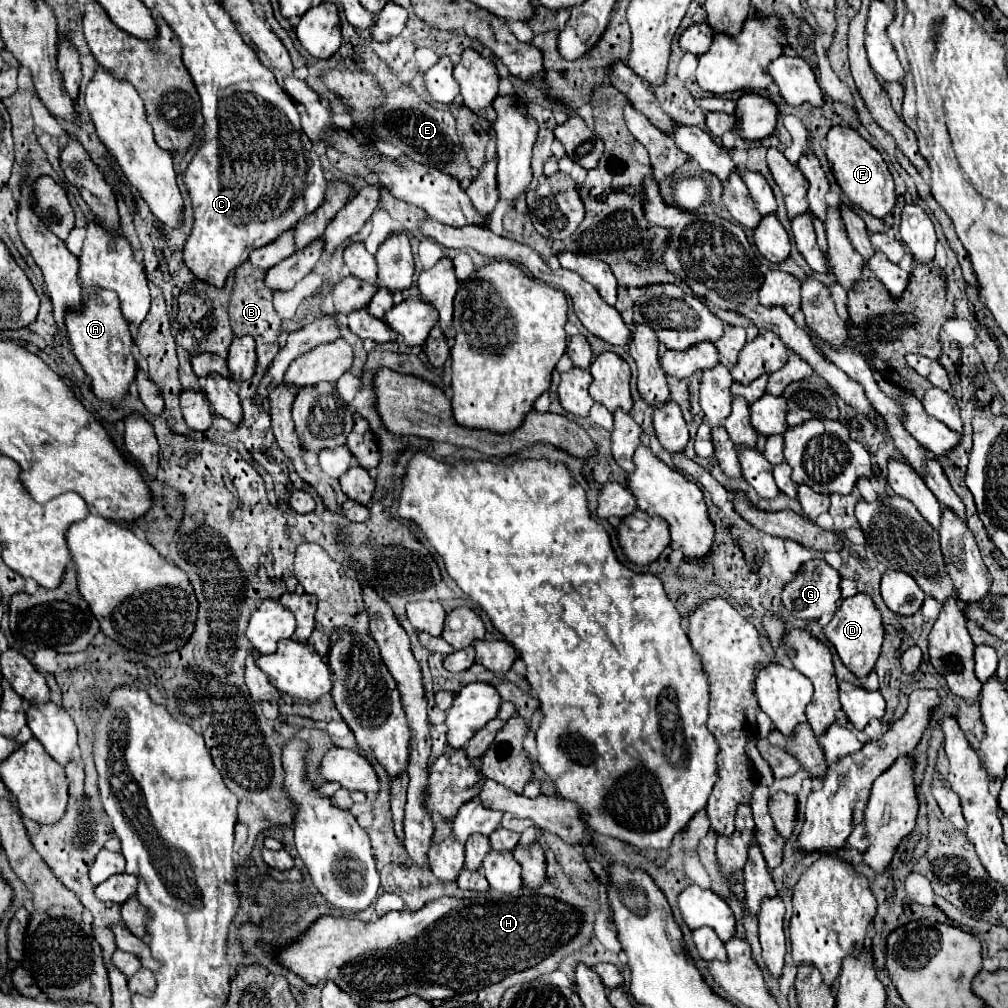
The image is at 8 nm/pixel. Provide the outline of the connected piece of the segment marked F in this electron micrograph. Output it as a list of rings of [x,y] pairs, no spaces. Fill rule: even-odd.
[[[834,125],[828,131],[826,141],[828,141],[826,157],[828,157],[828,163],[832,167],[832,173],[840,185],[842,193],[848,199],[852,199],[854,205],[872,213],[878,219],[884,219],[888,213],[892,213],[892,209],[896,205],[896,201],[894,201],[894,179],[888,171],[886,161],[882,159],[882,155],[866,139],[862,139],[852,127]]]

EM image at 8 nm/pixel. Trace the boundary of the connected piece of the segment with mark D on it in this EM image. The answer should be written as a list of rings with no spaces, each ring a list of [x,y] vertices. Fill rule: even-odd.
[[[858,593],[854,597],[842,599],[834,619],[824,627],[826,637],[832,641],[836,647],[842,663],[860,679],[864,679],[876,665],[876,659],[880,657],[882,641],[884,641],[884,625],[882,625],[882,615],[876,609],[874,601],[866,593]]]

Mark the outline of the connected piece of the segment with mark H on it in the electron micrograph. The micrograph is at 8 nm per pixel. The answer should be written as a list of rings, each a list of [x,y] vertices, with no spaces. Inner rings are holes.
[[[522,895],[504,901],[486,897],[440,897],[428,901],[420,911],[392,911],[372,923],[324,915],[316,919],[294,943],[278,949],[274,961],[302,977],[312,987],[334,981],[358,1003],[394,1001],[406,995],[420,995],[422,999],[434,1001],[484,989],[512,973],[538,965],[558,947],[574,939],[580,927],[582,915],[578,909],[546,895]]]

